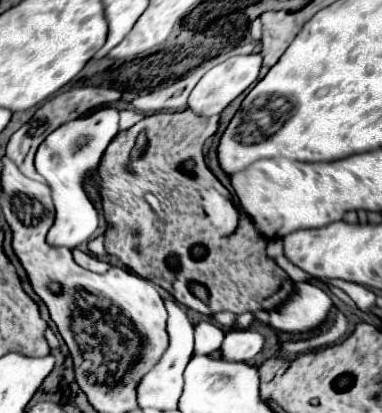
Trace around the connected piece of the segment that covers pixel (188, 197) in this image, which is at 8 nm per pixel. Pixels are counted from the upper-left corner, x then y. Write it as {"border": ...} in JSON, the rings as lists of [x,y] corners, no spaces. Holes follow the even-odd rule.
{"border":[[[190,109],[180,111],[180,113],[156,113],[150,117],[144,117],[138,121],[134,127],[120,131],[108,151],[104,151],[104,157],[100,159],[98,165],[98,189],[100,189],[100,199],[102,199],[102,209],[104,209],[104,219],[106,219],[106,251],[110,255],[116,255],[130,271],[136,271],[140,277],[164,287],[180,305],[200,311],[204,315],[214,315],[216,311],[232,311],[236,315],[246,313],[246,311],[260,311],[260,309],[274,309],[278,303],[282,303],[290,293],[294,283],[288,279],[288,275],[266,255],[266,239],[258,233],[256,225],[248,217],[244,209],[242,211],[242,221],[234,237],[210,237],[210,233],[198,233],[198,227],[194,227],[194,219],[200,219],[200,195],[198,189],[208,189],[212,183],[216,183],[212,171],[204,163],[202,147],[208,137],[212,137],[218,129],[218,117],[202,117],[192,113]],[[140,131],[146,131],[146,147],[142,155],[136,161],[130,161],[130,153],[136,147],[136,137]],[[194,159],[194,169],[192,175],[186,173],[182,167],[186,161]],[[146,193],[152,193],[158,197],[158,207],[152,207],[144,197]],[[194,247],[204,247],[206,253],[200,259],[192,257]],[[168,257],[176,257],[176,267],[170,267],[166,261]],[[230,275],[240,275],[240,285],[232,281]],[[190,283],[200,283],[208,289],[208,303],[200,303],[190,291]]]}

